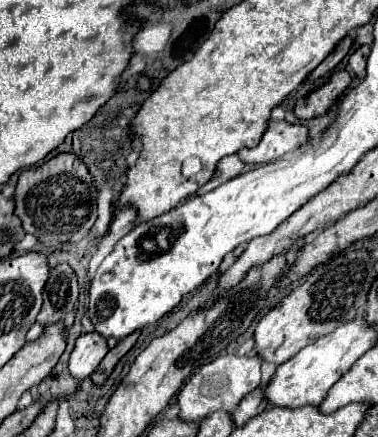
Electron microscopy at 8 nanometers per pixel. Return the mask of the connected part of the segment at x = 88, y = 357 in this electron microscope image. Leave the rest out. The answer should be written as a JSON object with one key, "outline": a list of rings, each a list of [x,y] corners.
{"outline":[[[96,331],[82,333],[76,339],[76,345],[70,353],[70,363],[68,363],[70,373],[76,379],[90,377],[98,369],[106,353],[108,353],[108,345],[106,345],[106,339],[102,339],[102,335],[98,335]]]}

